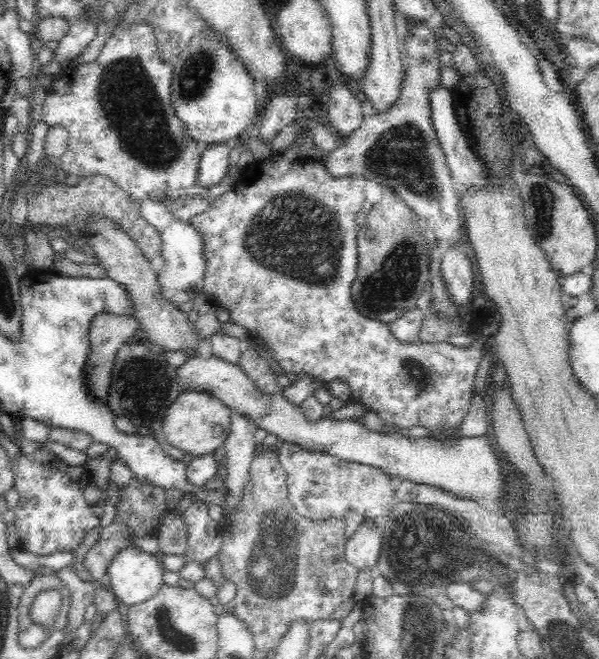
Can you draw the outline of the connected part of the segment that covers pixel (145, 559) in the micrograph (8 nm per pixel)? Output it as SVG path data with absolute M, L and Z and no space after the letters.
M134 544L114 558L106 574L110 590L128 608L148 602L164 586L164 568L154 554Z

